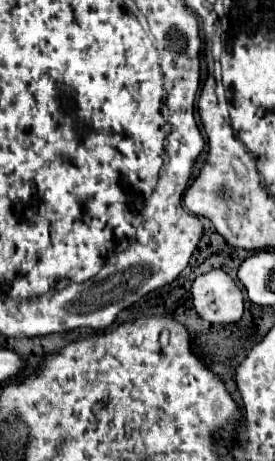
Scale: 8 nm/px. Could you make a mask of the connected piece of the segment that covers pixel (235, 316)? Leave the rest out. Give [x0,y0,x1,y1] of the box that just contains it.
[192,269,244,323]

